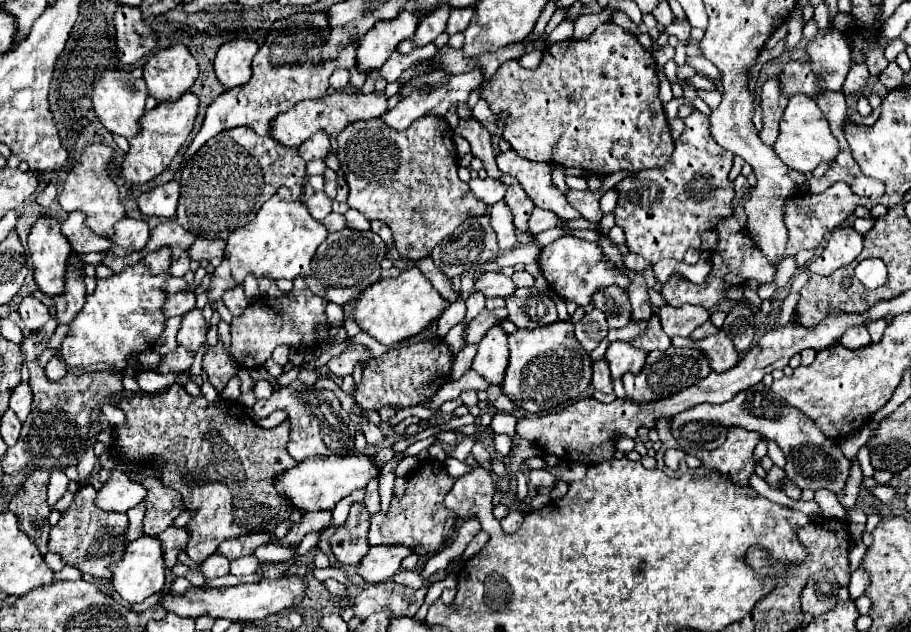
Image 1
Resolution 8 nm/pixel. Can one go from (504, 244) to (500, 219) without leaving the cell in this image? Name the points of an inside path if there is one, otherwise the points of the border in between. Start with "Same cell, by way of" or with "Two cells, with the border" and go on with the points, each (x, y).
Same cell, by way of (502, 232)

